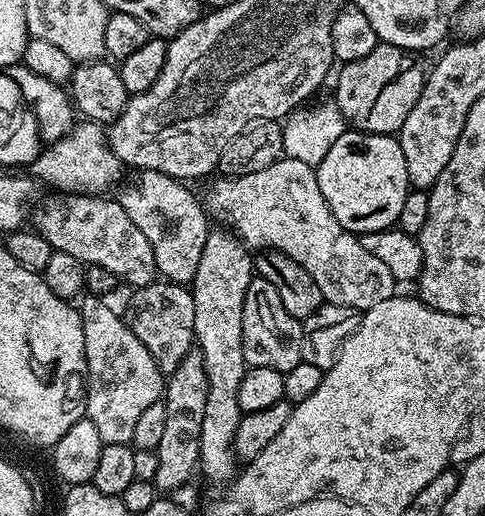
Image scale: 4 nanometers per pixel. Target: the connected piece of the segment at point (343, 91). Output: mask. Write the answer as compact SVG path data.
M378 43L372 50L372 54L364 54L359 60L347 60L337 69L338 85L332 92L332 99L338 103L338 109L347 125L356 132L371 132L381 136L396 134L400 126L404 126L404 118L412 111L412 106L422 93L422 87L426 84L427 69L422 68L423 58L417 51L401 49L400 46Z

